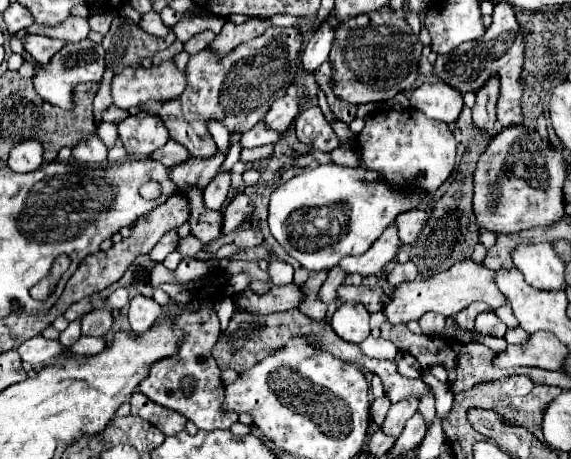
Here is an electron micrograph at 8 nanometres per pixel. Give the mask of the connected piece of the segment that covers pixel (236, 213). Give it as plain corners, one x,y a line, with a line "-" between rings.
238,193
230,205
224,209
224,219
222,219
222,235
234,231
244,219
250,217
252,213
252,201
244,195
244,193

